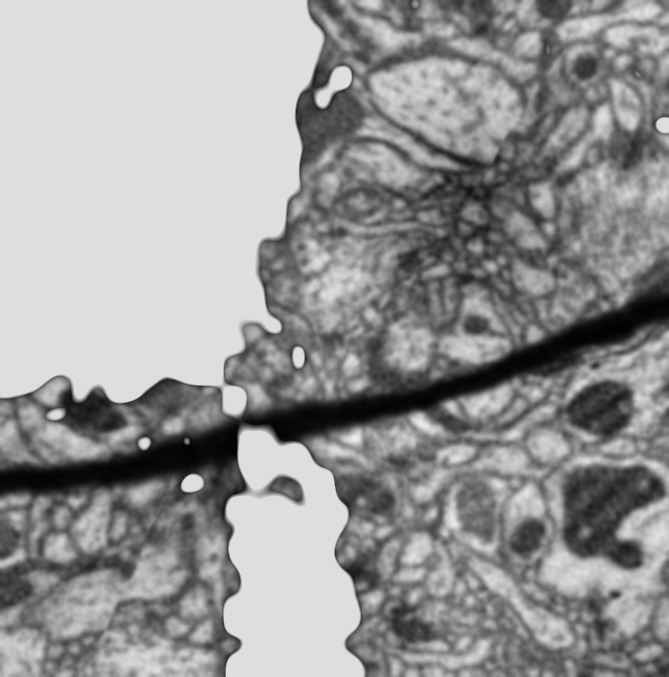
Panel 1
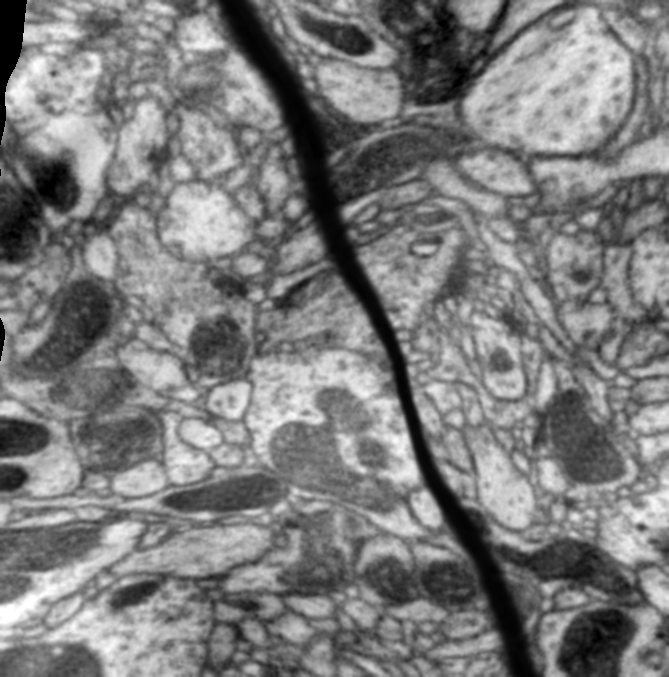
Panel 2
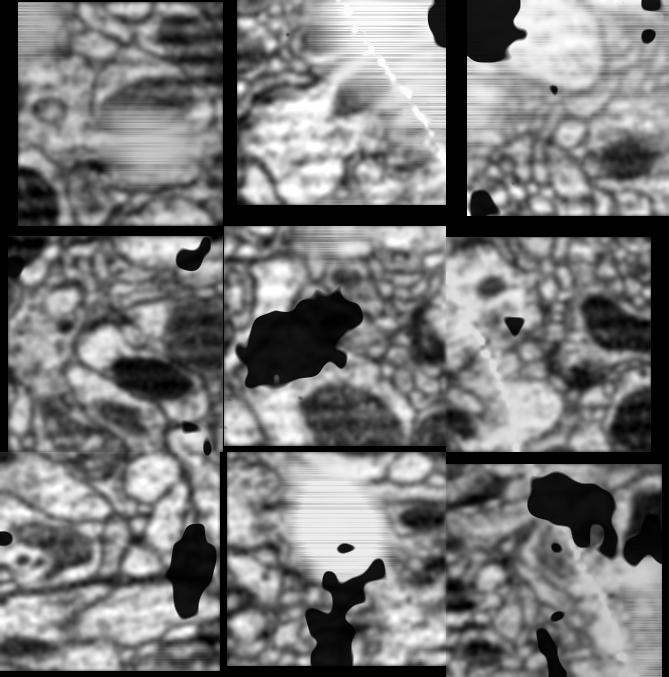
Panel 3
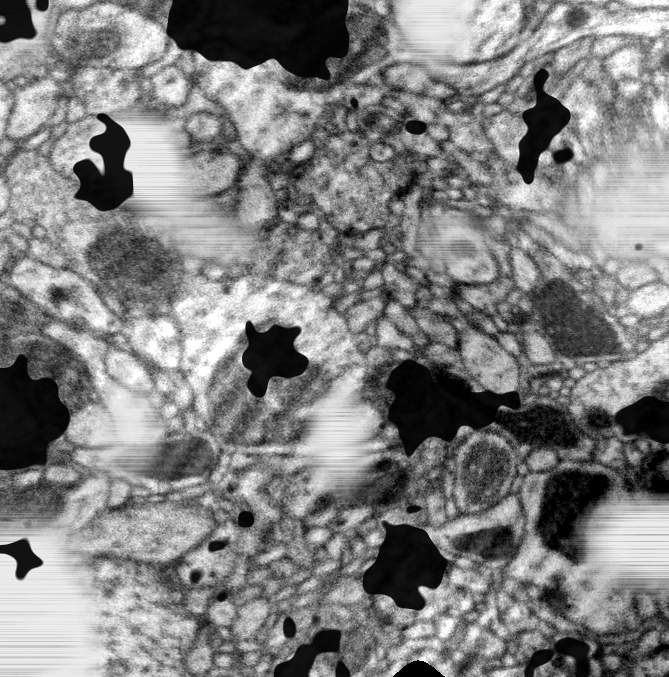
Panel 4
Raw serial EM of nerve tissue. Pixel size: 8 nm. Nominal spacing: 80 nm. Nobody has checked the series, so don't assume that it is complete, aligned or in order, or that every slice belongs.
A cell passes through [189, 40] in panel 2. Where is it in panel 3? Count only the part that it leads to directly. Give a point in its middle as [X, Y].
[99, 47]

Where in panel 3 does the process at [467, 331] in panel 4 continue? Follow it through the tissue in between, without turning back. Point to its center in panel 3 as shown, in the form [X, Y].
[529, 409]

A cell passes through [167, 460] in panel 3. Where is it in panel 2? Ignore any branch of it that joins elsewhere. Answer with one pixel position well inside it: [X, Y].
[142, 479]

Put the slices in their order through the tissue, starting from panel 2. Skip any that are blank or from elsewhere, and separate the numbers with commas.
2, 4, 1, 3

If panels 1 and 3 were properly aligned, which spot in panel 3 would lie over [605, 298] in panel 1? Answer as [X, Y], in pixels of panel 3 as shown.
[650, 203]

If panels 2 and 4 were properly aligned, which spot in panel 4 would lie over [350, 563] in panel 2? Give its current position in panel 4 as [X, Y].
[289, 506]

